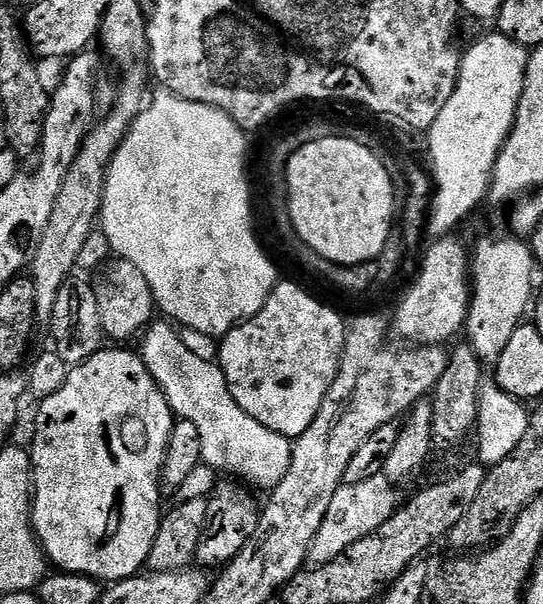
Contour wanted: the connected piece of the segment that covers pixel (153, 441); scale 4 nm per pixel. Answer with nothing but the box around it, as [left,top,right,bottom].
[30,349,174,585]

